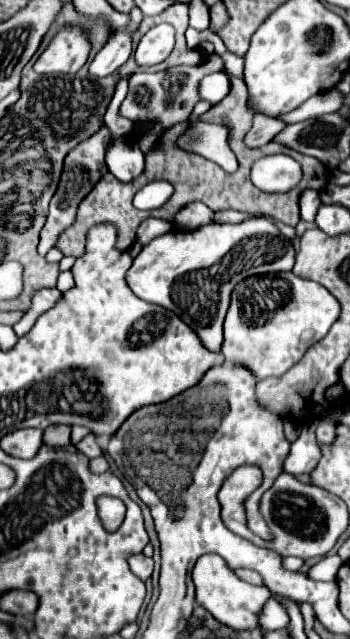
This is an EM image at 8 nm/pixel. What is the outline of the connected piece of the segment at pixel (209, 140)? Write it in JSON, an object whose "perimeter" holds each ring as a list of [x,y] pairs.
{"perimeter":[[[196,123],[188,133],[184,133],[184,137],[180,137],[180,147],[218,163],[222,169],[232,173],[234,167],[226,167],[226,137],[228,129],[222,125]]]}

